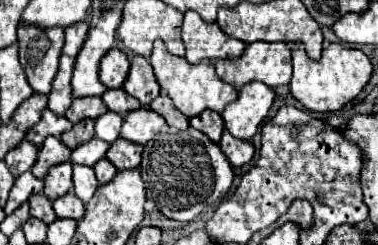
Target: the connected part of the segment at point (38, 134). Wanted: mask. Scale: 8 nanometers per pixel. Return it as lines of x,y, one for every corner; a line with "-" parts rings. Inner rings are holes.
44,109
42,113
42,119
26,133
26,141
34,143
36,147
42,145
42,141
48,137
48,135
62,135
64,131
72,129
72,123
66,119
66,117
60,117
60,115
54,115
50,109

